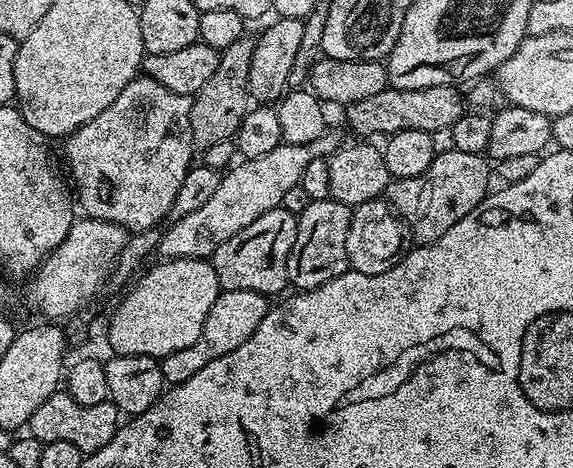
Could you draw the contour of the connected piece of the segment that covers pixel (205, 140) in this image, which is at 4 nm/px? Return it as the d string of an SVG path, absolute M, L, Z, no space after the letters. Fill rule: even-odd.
M245 36L234 40L230 48L219 51L220 63L214 76L206 80L206 84L192 98L190 112L190 128L192 129L192 145L203 152L210 144L218 144L235 139L244 115L250 109L248 77L250 76L250 56L254 56L256 38Z

